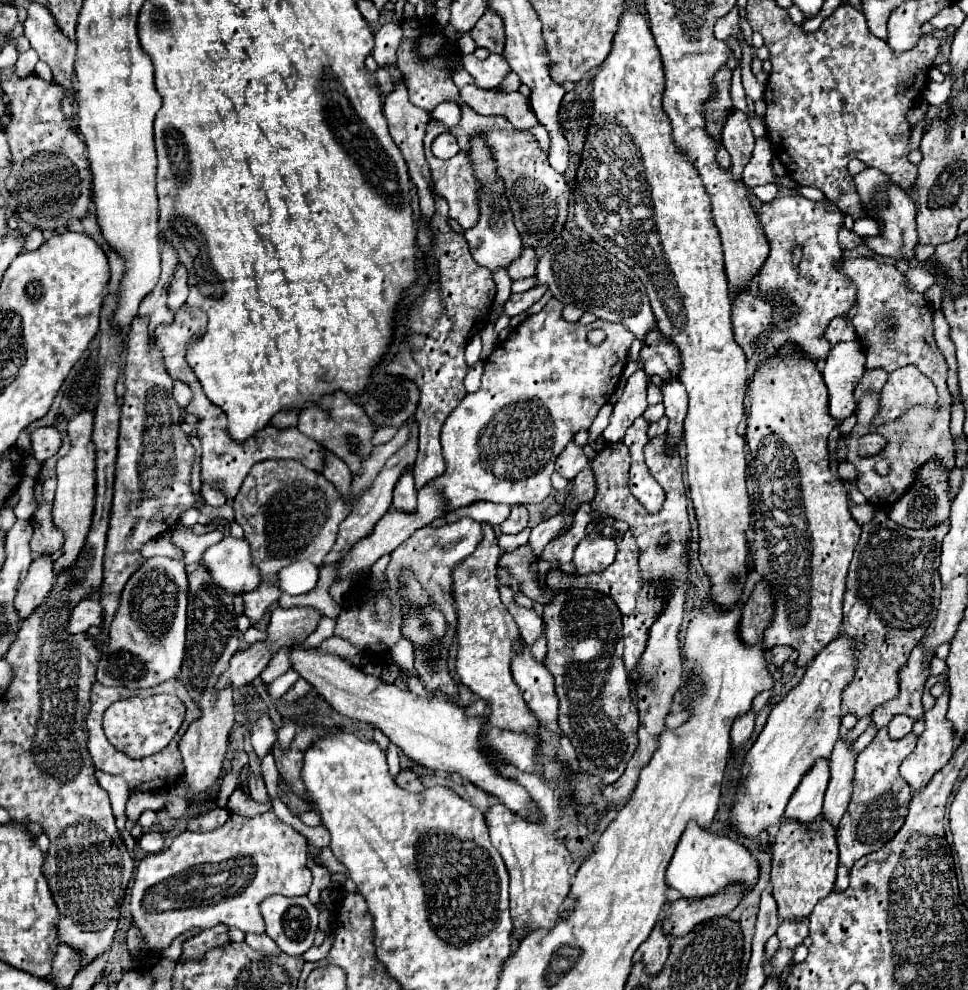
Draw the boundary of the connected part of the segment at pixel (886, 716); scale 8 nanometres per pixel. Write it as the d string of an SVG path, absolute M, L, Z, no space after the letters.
M916 644L916 648L910 654L908 664L902 668L898 698L876 708L872 712L870 724L880 730L898 714L906 714L912 720L920 720L924 716L922 692L924 692L924 684L926 684L928 676L930 676L930 668L924 666L924 650L920 648L920 644Z

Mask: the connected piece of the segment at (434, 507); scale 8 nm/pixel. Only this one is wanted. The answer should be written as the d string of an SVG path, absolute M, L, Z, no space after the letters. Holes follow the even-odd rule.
M550 298L538 314L528 316L520 326L510 332L504 342L494 348L494 352L484 364L480 390L474 394L466 394L442 426L442 456L446 462L444 474L418 490L418 508L414 512L390 508L376 522L370 536L358 540L350 548L350 554L346 554L342 566L338 566L336 570L334 582L344 582L358 576L366 568L370 568L380 556L390 554L394 548L398 548L414 530L428 526L434 518L444 516L450 510L470 506L478 500L504 504L538 504L552 492L550 476L554 472L554 462L558 454L574 438L576 432L588 430L592 426L600 408L610 400L612 392L620 382L622 370L626 368L630 344L636 340L634 334L630 334L630 330L626 330L622 324L596 320L588 326L582 326L578 322L566 322L560 316L562 308L562 302ZM596 328L604 330L606 338L602 344L592 346L586 336L590 330Z

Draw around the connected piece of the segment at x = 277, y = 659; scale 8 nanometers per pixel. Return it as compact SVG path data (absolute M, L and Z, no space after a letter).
M280 650L280 652L276 652L276 656L270 660L270 664L264 668L264 672L260 674L260 678L266 682L266 684L270 684L272 680L276 680L278 676L282 676L288 668L290 668L290 654L292 654L292 650Z

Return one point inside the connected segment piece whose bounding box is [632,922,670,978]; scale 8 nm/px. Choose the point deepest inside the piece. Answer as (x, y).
(653, 953)

